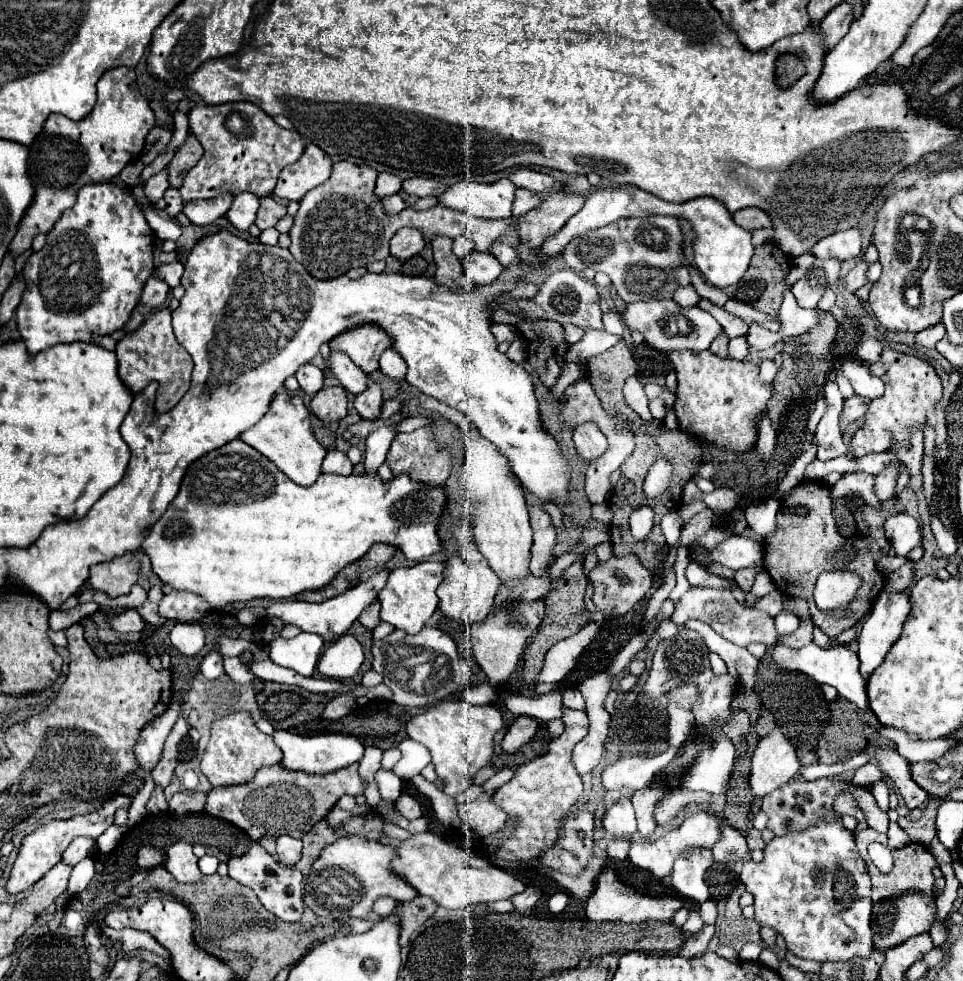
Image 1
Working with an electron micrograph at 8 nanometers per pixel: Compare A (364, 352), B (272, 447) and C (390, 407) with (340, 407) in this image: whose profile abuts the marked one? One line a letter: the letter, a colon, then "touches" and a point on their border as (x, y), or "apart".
A: apart
B: touches (309, 410)
C: apart

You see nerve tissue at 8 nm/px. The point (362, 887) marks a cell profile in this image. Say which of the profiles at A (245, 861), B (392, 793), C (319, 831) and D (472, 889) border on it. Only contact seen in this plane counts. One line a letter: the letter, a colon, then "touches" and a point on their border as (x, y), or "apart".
A: touches (302, 892)
B: apart
C: touches (318, 857)
D: touches (402, 875)

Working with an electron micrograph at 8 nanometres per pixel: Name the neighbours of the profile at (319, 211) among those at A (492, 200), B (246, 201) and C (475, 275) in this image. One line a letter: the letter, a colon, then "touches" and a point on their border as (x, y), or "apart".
A: touches (473, 215)
B: apart
C: touches (481, 250)

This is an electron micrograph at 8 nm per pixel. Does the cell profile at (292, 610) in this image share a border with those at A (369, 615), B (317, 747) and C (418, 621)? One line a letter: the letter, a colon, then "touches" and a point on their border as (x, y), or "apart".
A: touches (365, 607)
B: apart
C: touches (384, 585)

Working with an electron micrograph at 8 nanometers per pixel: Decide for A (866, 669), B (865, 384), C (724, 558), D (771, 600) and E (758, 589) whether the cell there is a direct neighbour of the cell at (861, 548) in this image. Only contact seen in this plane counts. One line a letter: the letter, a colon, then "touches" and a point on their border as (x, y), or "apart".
A: touches (872, 602)
B: apart
C: touches (763, 551)
D: touches (780, 591)
E: touches (771, 579)

